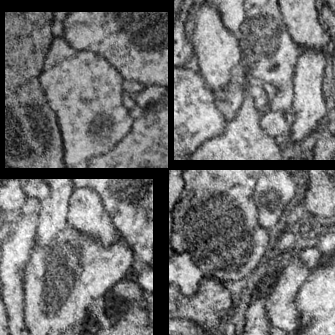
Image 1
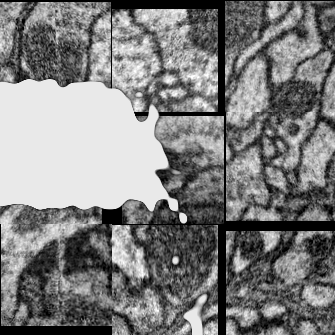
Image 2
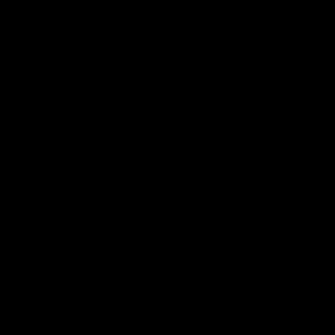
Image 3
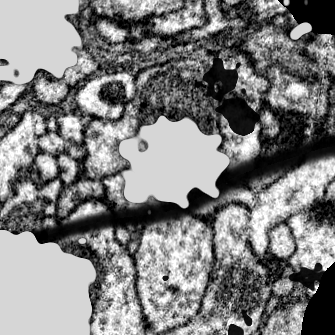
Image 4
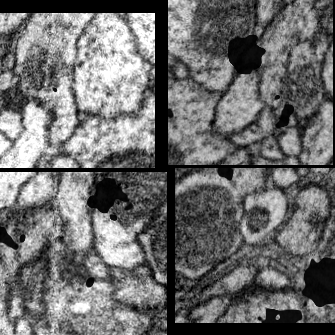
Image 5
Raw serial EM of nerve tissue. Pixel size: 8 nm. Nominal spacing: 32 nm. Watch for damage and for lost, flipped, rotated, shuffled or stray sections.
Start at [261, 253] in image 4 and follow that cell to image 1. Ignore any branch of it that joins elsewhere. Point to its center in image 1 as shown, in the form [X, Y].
[17, 249]

